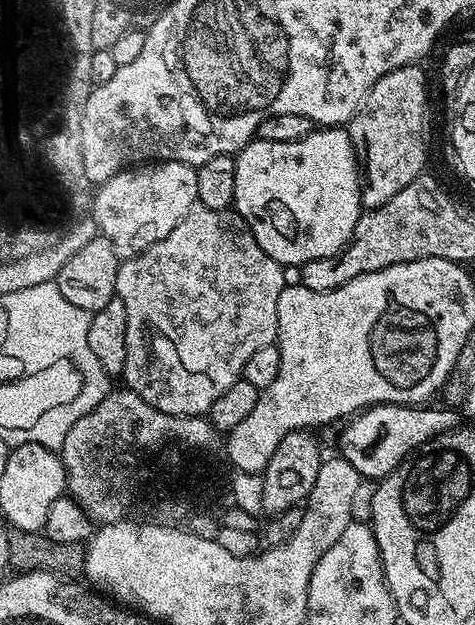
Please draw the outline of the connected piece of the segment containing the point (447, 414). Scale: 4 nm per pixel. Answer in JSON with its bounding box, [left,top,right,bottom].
[339,402,458,479]

